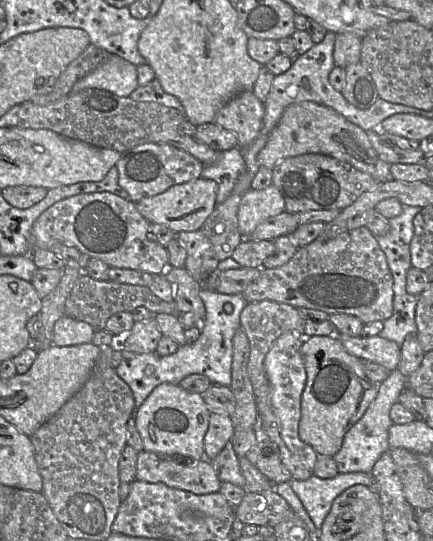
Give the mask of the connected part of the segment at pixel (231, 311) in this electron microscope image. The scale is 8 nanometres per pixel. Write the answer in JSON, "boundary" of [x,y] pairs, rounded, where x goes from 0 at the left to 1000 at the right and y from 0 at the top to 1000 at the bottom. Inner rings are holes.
{"boundary":[[[464,534],[476,582],[471,591],[453,588],[453,606],[460,608],[457,627],[443,634],[413,640],[395,656],[367,658],[360,651],[319,654],[289,645],[263,619],[254,641],[279,649],[282,664],[266,680],[270,693],[293,708],[307,725],[312,756],[319,756],[346,726],[370,710],[413,712],[416,704],[441,691],[478,695],[492,710],[531,715],[536,704],[538,623],[554,604],[554,580],[573,560],[559,543],[510,543],[478,534]]]}

